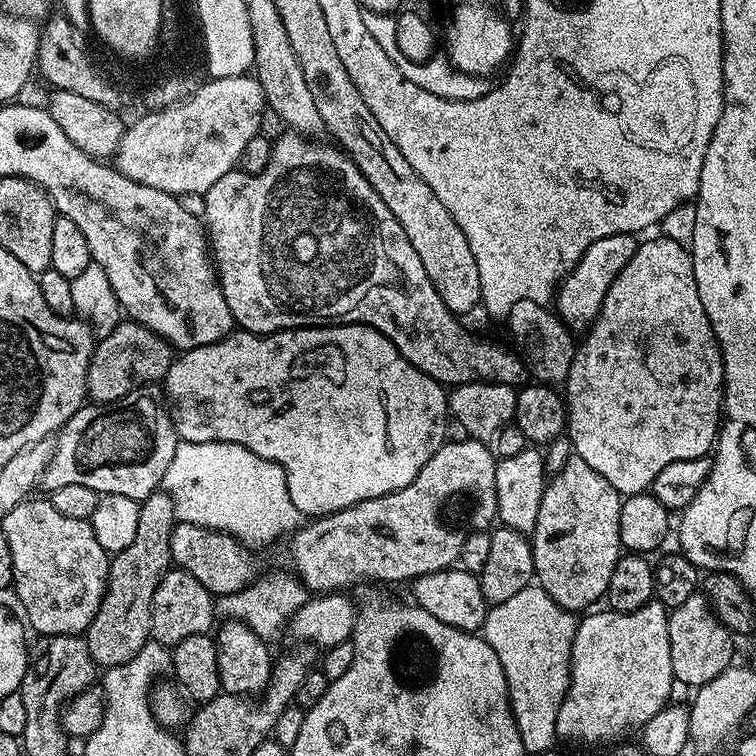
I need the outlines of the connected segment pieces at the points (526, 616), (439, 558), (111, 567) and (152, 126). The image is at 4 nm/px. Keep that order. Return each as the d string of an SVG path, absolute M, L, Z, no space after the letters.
M539 586L518 590L518 594L506 598L506 602L489 607L482 635L484 641L494 650L494 654L498 654L498 662L502 664L502 670L506 674L512 717L518 726L525 753L544 752L552 743L557 743L558 710L566 698L566 690L570 683L570 658L577 623L577 617L573 613L558 606L558 602L554 602L554 598L550 598L550 594L546 594L546 590Z
M471 438L464 441L448 440L436 451L434 458L430 458L430 462L426 462L426 466L422 466L422 470L418 470L418 478L414 478L414 482L410 482L410 486L402 486L402 490L391 492L390 494L382 494L378 498L370 498L366 502L358 502L346 510L331 512L329 516L309 519L307 523L297 528L287 541L287 544L289 543L288 556L292 559L291 571L295 573L300 583L308 589L309 593L336 594L341 590L348 590L344 588L358 583L359 580L405 580L405 582L411 582L419 578L419 576L434 574L435 572L441 572L444 568L453 567L460 559L462 546L466 542L466 538L471 536L473 532L491 529L497 523L496 487L494 486L496 462L497 459L493 456L491 447L485 441Z
M163 490L151 492L140 501L138 531L134 542L126 550L115 553L108 565L108 587L104 589L102 606L90 622L86 633L90 658L101 669L107 670L122 662L130 662L152 634L152 599L158 582L168 573L172 564L170 534L177 523L174 502Z
M255 75L231 76L230 78L208 78L192 96L165 107L163 111L145 111L141 120L129 123L116 147L114 167L126 178L142 186L154 186L154 190L169 192L174 198L182 194L205 192L226 173L239 165L240 155L246 150L246 142L260 131L265 119L264 91Z

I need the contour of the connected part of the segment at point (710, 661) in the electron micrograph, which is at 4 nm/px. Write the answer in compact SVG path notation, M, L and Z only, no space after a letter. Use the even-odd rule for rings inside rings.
M702 594L686 598L682 606L671 609L668 613L670 630L670 666L675 683L689 684L692 690L701 688L710 678L718 678L722 670L732 667L733 633L712 612L708 599Z

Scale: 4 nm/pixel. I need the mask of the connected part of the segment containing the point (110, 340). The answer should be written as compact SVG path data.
M125 319L109 336L103 337L92 349L92 358L86 376L87 399L93 404L109 404L126 394L147 389L148 384L163 381L174 359L172 345L146 326Z

